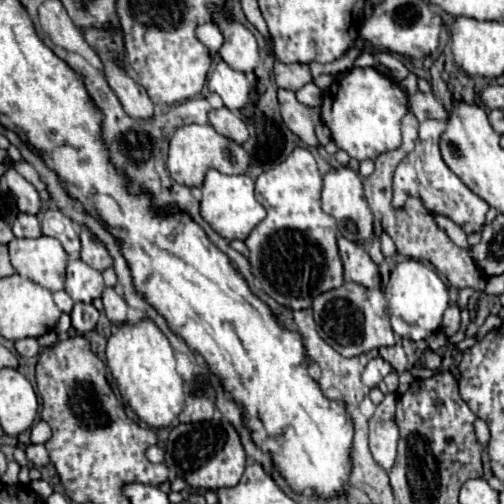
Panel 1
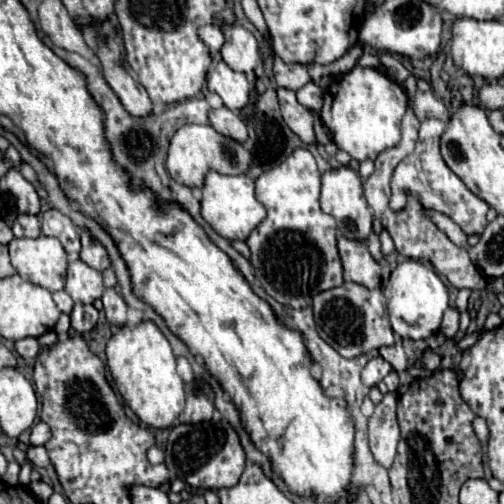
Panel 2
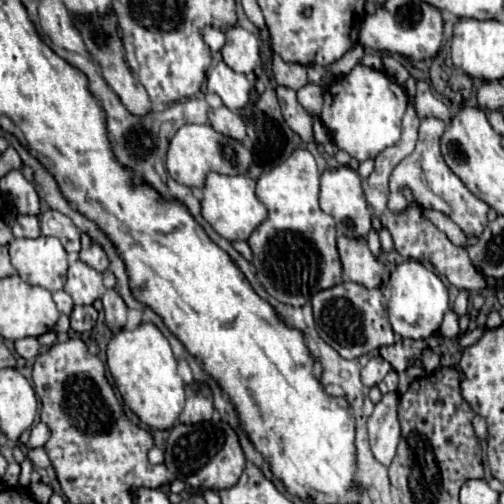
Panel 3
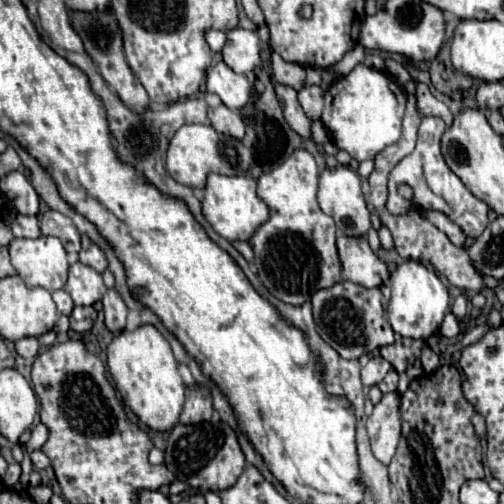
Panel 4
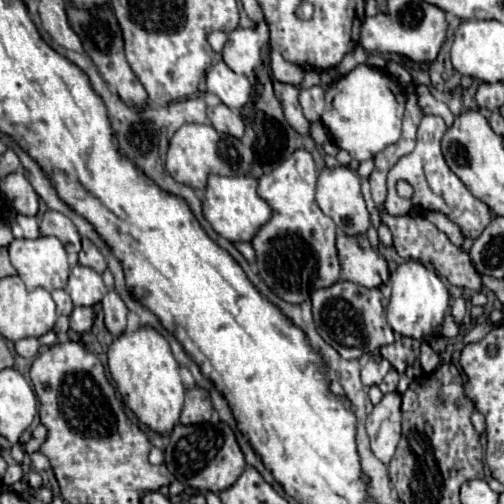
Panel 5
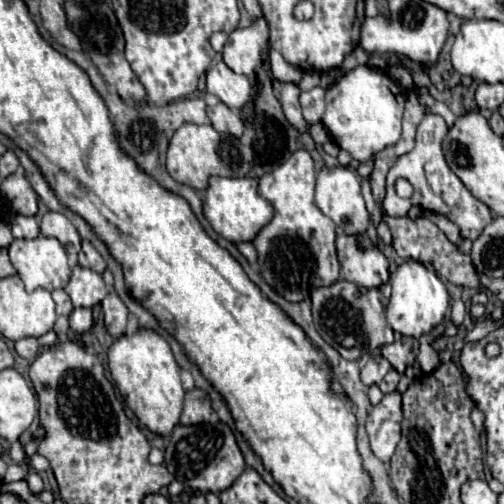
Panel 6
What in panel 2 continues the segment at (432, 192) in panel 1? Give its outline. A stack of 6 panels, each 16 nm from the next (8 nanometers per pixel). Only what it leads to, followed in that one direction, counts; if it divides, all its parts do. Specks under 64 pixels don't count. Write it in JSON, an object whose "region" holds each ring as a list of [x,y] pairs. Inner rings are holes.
{"region":[[[426,118],[420,124],[420,136],[416,142],[416,148],[412,154],[408,154],[392,172],[392,180],[390,180],[390,188],[392,188],[392,196],[390,196],[390,208],[394,212],[404,208],[406,196],[404,190],[410,190],[412,196],[426,208],[426,210],[438,210],[442,214],[446,214],[448,218],[452,218],[468,236],[470,234],[480,234],[486,228],[486,212],[488,212],[488,204],[484,200],[480,200],[476,194],[472,194],[464,182],[446,166],[446,162],[440,156],[440,136],[446,128],[446,122],[436,120],[436,118]]]}

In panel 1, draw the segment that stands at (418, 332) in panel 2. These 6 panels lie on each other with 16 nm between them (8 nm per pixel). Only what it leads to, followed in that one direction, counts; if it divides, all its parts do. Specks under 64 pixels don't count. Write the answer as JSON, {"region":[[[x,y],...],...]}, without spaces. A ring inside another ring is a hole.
{"region":[[[404,260],[392,270],[385,288],[388,300],[388,314],[392,330],[410,340],[426,340],[430,334],[440,330],[442,314],[448,308],[448,288],[436,274],[436,270],[416,260]]]}

